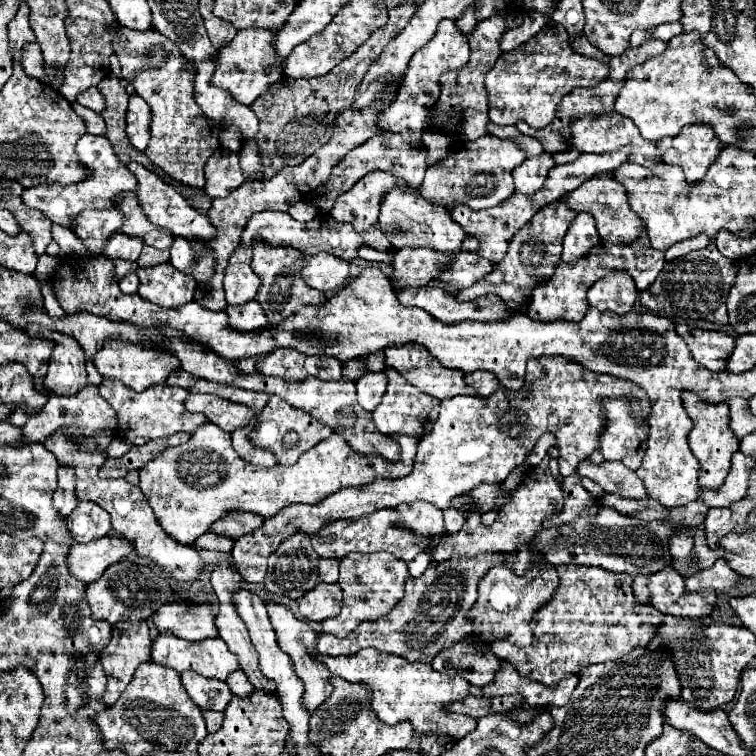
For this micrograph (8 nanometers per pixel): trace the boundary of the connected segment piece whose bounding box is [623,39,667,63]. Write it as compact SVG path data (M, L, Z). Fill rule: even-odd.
M650 39L637 49L627 49L623 55L637 55L637 63L645 63L649 57L655 57L665 51L667 44L660 39Z

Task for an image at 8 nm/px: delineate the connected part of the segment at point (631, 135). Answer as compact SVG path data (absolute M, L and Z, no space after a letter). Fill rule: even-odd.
M603 113L601 117L583 117L573 121L571 125L573 131L573 145L583 151L583 153L607 153L607 151L615 151L621 147L629 147L631 149L631 163L637 165L645 165L645 167L655 167L657 163L661 163L661 153L657 149L657 145L653 141L645 141L639 133L639 129L633 125L633 121L629 121L627 117L621 117L619 113Z

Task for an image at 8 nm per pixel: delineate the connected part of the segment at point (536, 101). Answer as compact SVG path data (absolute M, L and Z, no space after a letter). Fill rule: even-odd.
M557 25L553 29L543 27L535 37L521 43L517 49L501 53L495 67L487 73L485 87L487 87L487 95L489 95L489 119L497 125L515 125L517 121L525 121L531 127L541 129L553 121L557 103L567 93L571 93L575 87L595 87L601 81L605 81L607 75L609 75L609 67L605 63L583 57L569 47L569 37L565 35L563 25Z

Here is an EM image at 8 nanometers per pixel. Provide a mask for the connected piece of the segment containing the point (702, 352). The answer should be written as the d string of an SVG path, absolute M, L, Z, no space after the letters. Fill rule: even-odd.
M677 325L677 333L689 345L695 361L711 371L725 371L725 361L733 353L735 339L725 331L705 331L689 329L687 325Z

